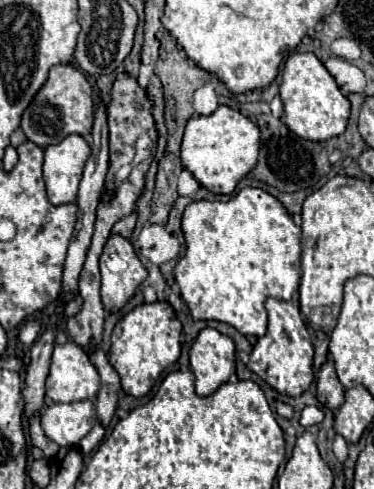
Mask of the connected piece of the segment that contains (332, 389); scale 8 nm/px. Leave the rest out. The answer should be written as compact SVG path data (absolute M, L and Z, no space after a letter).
M325 361L317 373L317 399L325 407L341 407L343 405L343 385L335 373L333 361Z

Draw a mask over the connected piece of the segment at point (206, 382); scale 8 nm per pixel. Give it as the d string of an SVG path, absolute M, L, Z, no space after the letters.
M205 327L197 335L197 339L195 339L193 347L191 347L189 357L191 357L191 371L195 373L195 387L197 387L197 393L201 397L211 395L235 371L235 343L233 343L231 337L219 333L213 327Z

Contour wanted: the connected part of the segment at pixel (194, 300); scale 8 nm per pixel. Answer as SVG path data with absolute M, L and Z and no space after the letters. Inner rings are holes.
M245 187L241 189L237 195L233 195L229 201L195 201L191 205L185 207L185 213L183 213L183 233L185 233L185 241L187 241L187 251L185 251L185 257L179 259L177 267L175 267L175 279L179 283L179 289L181 289L181 299L187 303L189 311L191 311L191 317L195 321L223 321L223 323L229 323L233 325L239 333L247 335L247 337L263 337L265 331L267 331L267 311L265 311L265 299L267 297L277 297L277 299L283 299L283 301L289 301L293 297L293 293L297 291L299 287L299 281L301 279L301 229L293 223L291 215L287 213L287 209L267 191L263 189L257 189L257 187Z

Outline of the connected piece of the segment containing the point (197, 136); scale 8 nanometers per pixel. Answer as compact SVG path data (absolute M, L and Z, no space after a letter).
M221 105L211 115L195 115L185 127L185 137L181 145L181 161L195 179L207 187L211 193L229 195L235 191L237 183L257 165L259 155L259 129L257 125L243 117L237 109Z

